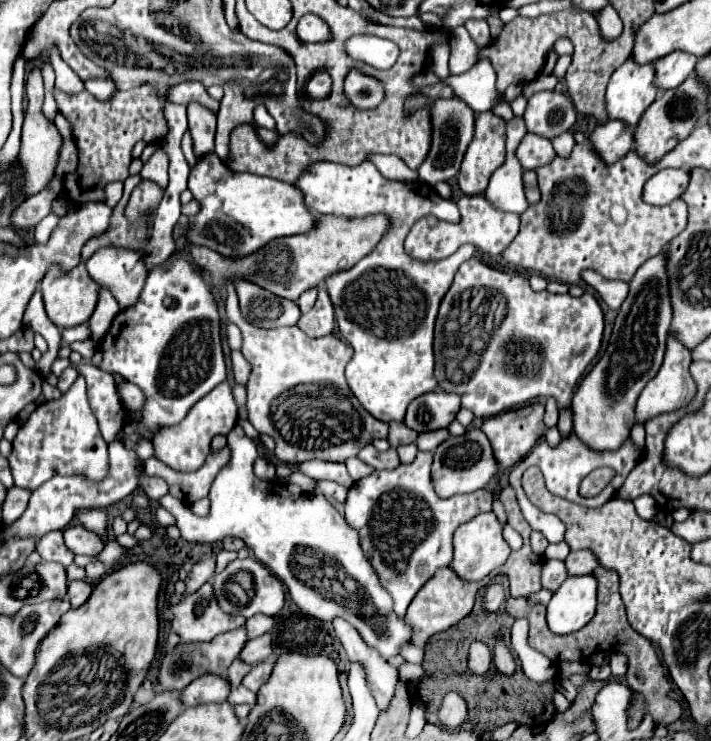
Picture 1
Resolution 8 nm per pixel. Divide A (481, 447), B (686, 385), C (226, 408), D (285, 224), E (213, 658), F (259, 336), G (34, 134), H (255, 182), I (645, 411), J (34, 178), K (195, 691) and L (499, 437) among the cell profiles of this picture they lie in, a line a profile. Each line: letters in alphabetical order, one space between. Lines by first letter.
A
B I
C
D H
E
F
G J
K
L

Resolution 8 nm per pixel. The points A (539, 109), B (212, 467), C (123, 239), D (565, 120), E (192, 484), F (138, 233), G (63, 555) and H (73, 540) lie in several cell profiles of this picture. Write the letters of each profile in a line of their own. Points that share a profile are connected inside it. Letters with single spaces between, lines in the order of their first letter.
A D
B E
C F
G
H

